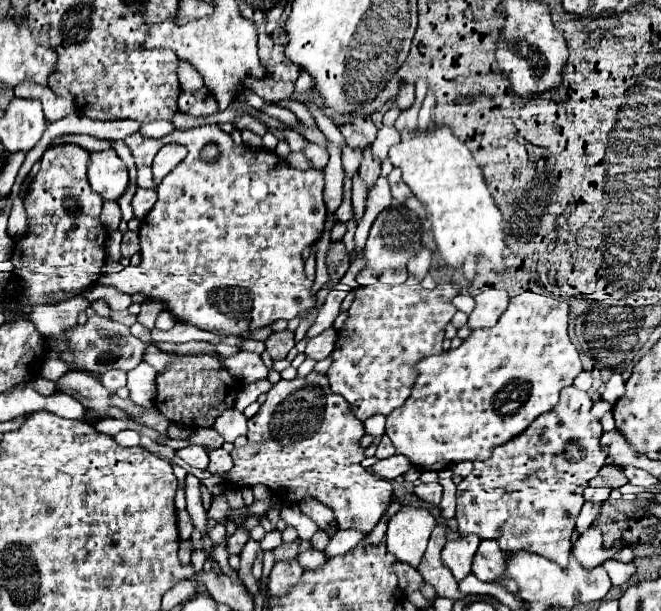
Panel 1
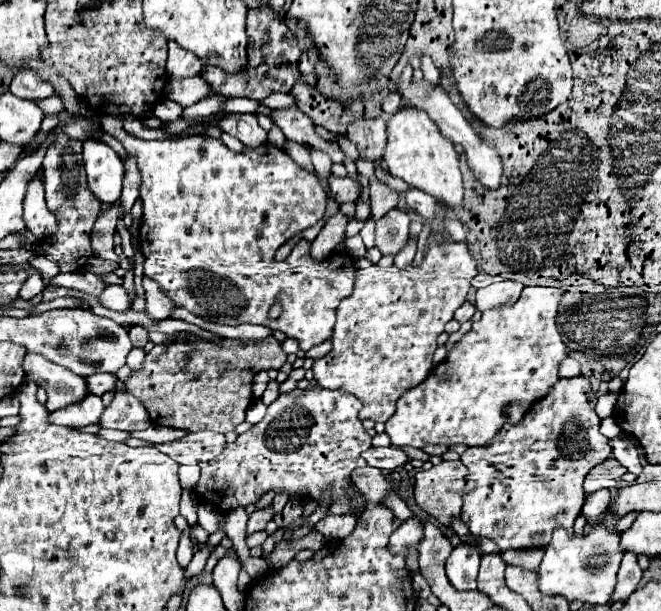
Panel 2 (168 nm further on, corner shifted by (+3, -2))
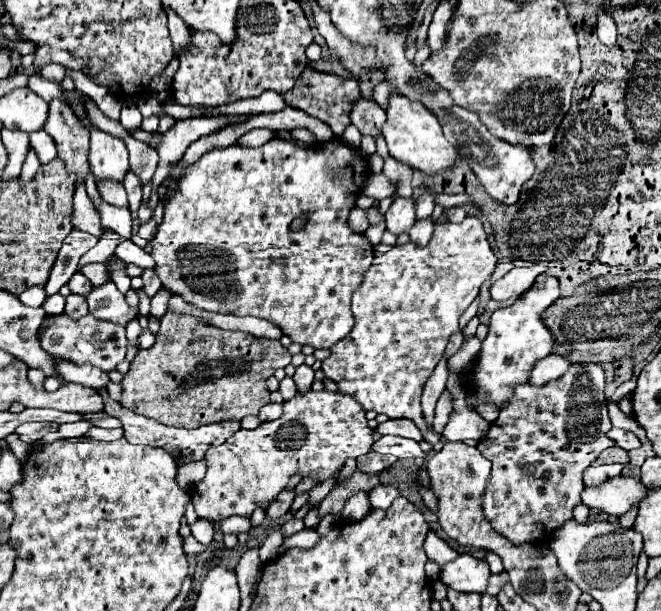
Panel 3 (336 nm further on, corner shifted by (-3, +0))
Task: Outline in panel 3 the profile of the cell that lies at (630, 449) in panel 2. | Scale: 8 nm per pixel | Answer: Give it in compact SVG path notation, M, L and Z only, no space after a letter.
M612 428L612 430L608 432L608 436L610 436L620 448L624 448L624 450L634 450L634 448L640 448L640 446L642 446L640 440L638 440L632 432L628 432L628 430Z

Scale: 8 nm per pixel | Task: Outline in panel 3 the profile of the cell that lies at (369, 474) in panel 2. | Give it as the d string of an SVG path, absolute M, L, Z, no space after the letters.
M368 452L364 456L360 456L358 462L358 470L366 472L366 474L376 474L389 468L397 461L397 458L392 455L376 454L376 452Z

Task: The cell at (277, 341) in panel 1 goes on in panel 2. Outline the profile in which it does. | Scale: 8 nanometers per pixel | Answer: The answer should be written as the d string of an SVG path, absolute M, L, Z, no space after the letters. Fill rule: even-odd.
M180 332L174 342L158 344L150 354L146 354L144 364L124 382L124 390L144 404L154 426L168 426L188 432L228 432L246 418L246 410L254 398L252 372L256 374L266 370L260 362L270 362L270 368L274 370L284 366L286 354L274 336L246 341L229 339L228 347L206 342L198 334ZM238 350L250 352L252 364L244 364Z

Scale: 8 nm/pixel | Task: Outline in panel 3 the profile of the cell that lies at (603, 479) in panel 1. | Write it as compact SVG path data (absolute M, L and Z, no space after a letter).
M612 446L610 450L606 450L604 454L600 454L596 458L596 466L600 466L600 464L622 464L622 466L626 466L626 464L630 464L630 456L626 450Z

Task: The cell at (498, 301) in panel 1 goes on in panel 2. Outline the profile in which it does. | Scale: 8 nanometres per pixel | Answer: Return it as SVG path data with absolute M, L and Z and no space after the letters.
M502 280L502 282L494 282L486 288L480 288L476 294L476 308L480 312L484 312L488 308L514 304L520 298L522 288L524 288L522 282L512 282L512 280Z

